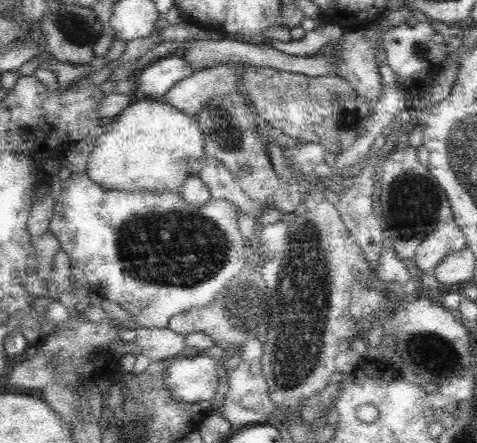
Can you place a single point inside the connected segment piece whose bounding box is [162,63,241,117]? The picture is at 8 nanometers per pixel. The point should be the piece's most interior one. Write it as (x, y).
(188, 95)

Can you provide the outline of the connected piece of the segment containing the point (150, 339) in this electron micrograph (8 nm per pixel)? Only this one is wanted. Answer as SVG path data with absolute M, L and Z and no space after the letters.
M136 328L135 344L153 362L182 356L185 336L166 328Z

